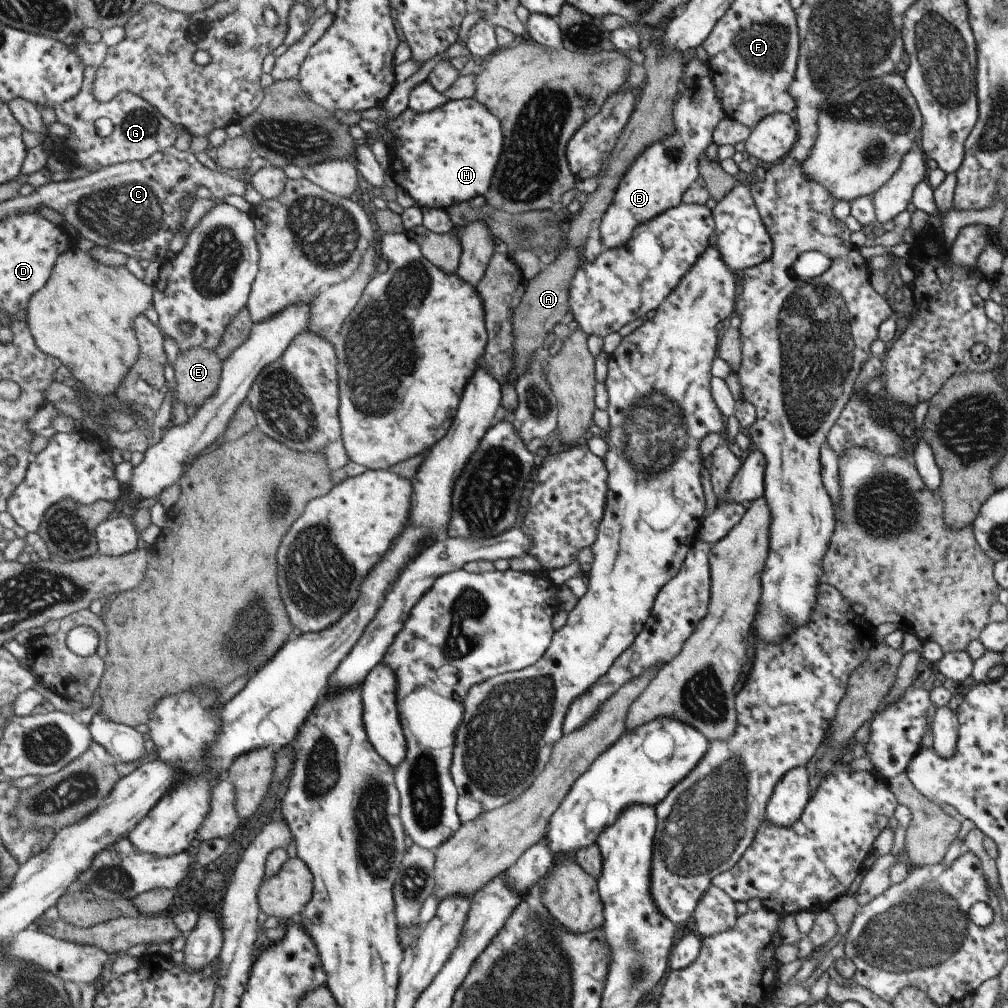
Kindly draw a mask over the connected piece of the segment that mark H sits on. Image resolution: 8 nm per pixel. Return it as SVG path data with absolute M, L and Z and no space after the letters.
M475 97L447 101L429 112L420 113L409 107L385 122L384 131L392 133L396 139L396 143L389 146L389 171L397 186L420 207L441 210L455 208L455 204L468 202L477 196L485 197L495 180L506 142L502 120Z

